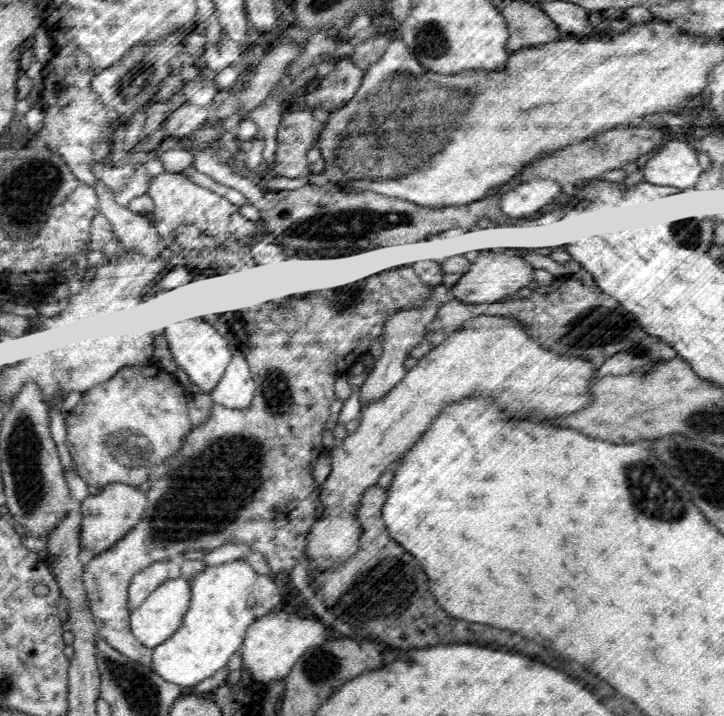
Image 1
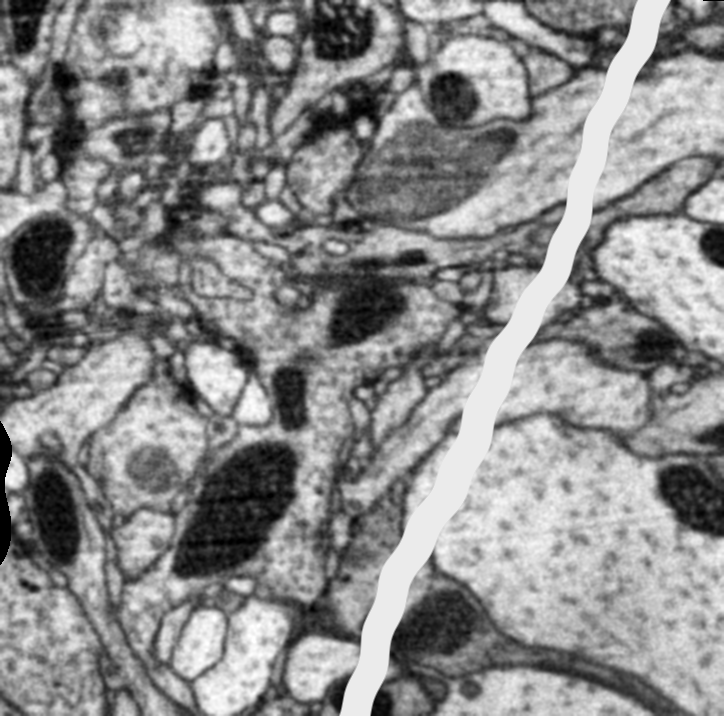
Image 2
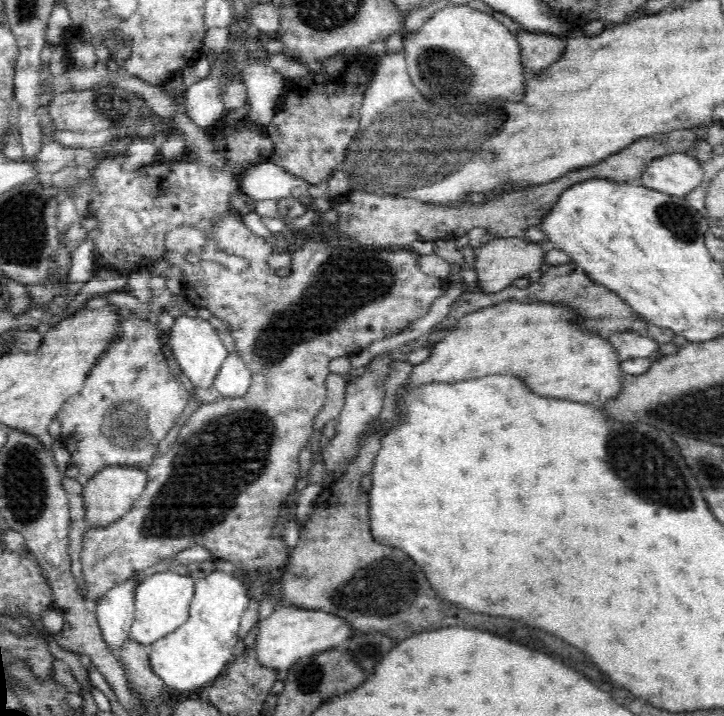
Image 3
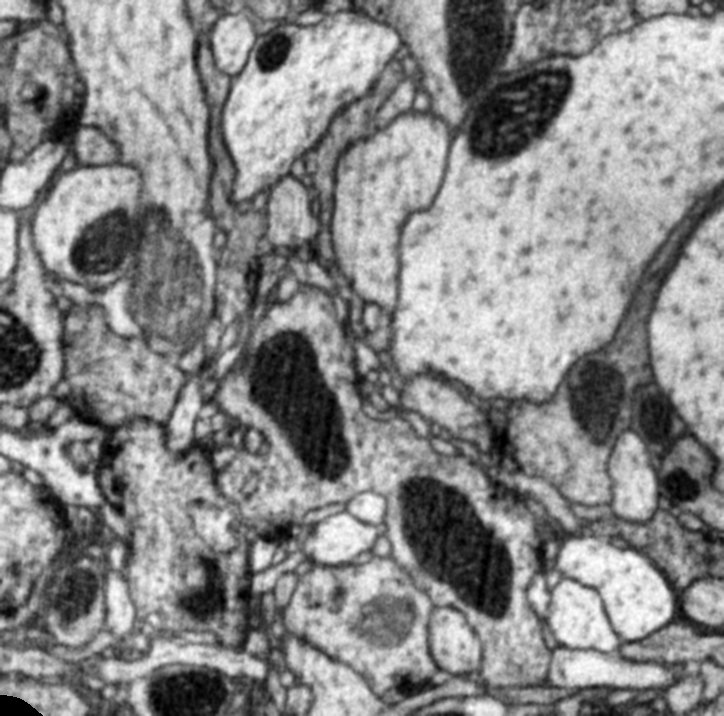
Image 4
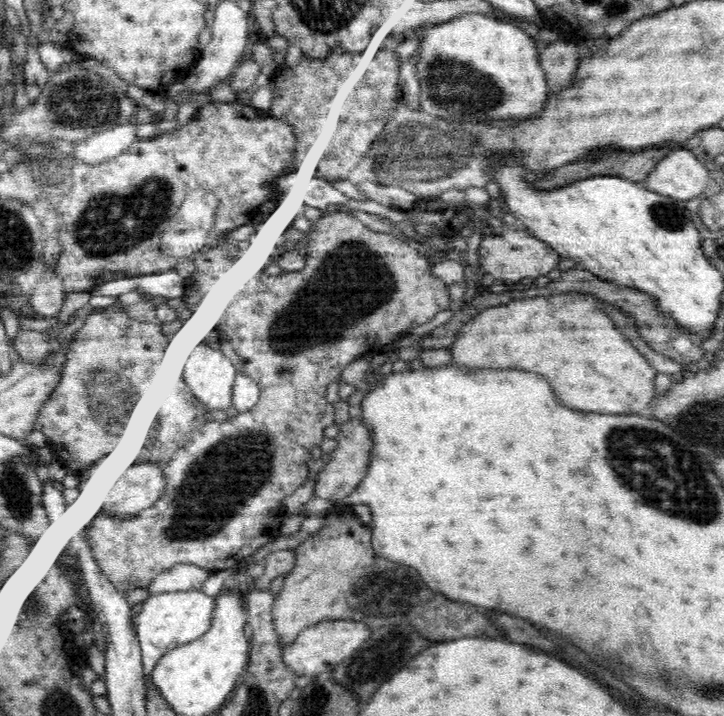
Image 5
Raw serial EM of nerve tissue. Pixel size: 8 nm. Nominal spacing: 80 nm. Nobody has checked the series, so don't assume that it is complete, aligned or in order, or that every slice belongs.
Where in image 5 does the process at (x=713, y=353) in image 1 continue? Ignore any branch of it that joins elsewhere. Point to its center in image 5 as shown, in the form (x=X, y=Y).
(x=623, y=232)

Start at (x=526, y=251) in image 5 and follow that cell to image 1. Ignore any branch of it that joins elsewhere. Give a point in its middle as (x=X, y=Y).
(x=492, y=277)

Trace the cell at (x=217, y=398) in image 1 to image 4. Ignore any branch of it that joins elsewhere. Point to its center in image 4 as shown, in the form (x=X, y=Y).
(x=369, y=507)

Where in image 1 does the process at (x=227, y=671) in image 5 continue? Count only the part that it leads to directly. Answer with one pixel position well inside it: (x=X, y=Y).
(x=227, y=599)

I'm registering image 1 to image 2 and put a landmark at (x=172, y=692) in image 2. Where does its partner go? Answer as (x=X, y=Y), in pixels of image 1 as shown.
(x=132, y=662)

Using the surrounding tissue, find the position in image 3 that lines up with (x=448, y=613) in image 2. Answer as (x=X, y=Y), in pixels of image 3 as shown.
(x=389, y=574)

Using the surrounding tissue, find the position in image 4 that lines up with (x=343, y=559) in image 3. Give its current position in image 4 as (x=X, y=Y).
(x=559, y=429)

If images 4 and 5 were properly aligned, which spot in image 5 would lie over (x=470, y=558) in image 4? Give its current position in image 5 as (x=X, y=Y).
(x=210, y=498)

